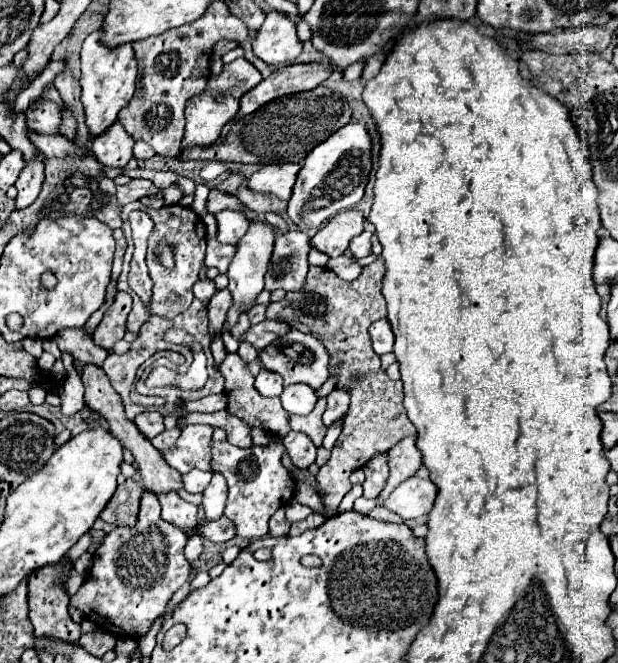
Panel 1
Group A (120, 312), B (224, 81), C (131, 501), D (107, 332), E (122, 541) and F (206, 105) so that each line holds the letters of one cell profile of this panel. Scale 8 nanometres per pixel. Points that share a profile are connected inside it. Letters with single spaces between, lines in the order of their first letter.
A D
B F
C
E

